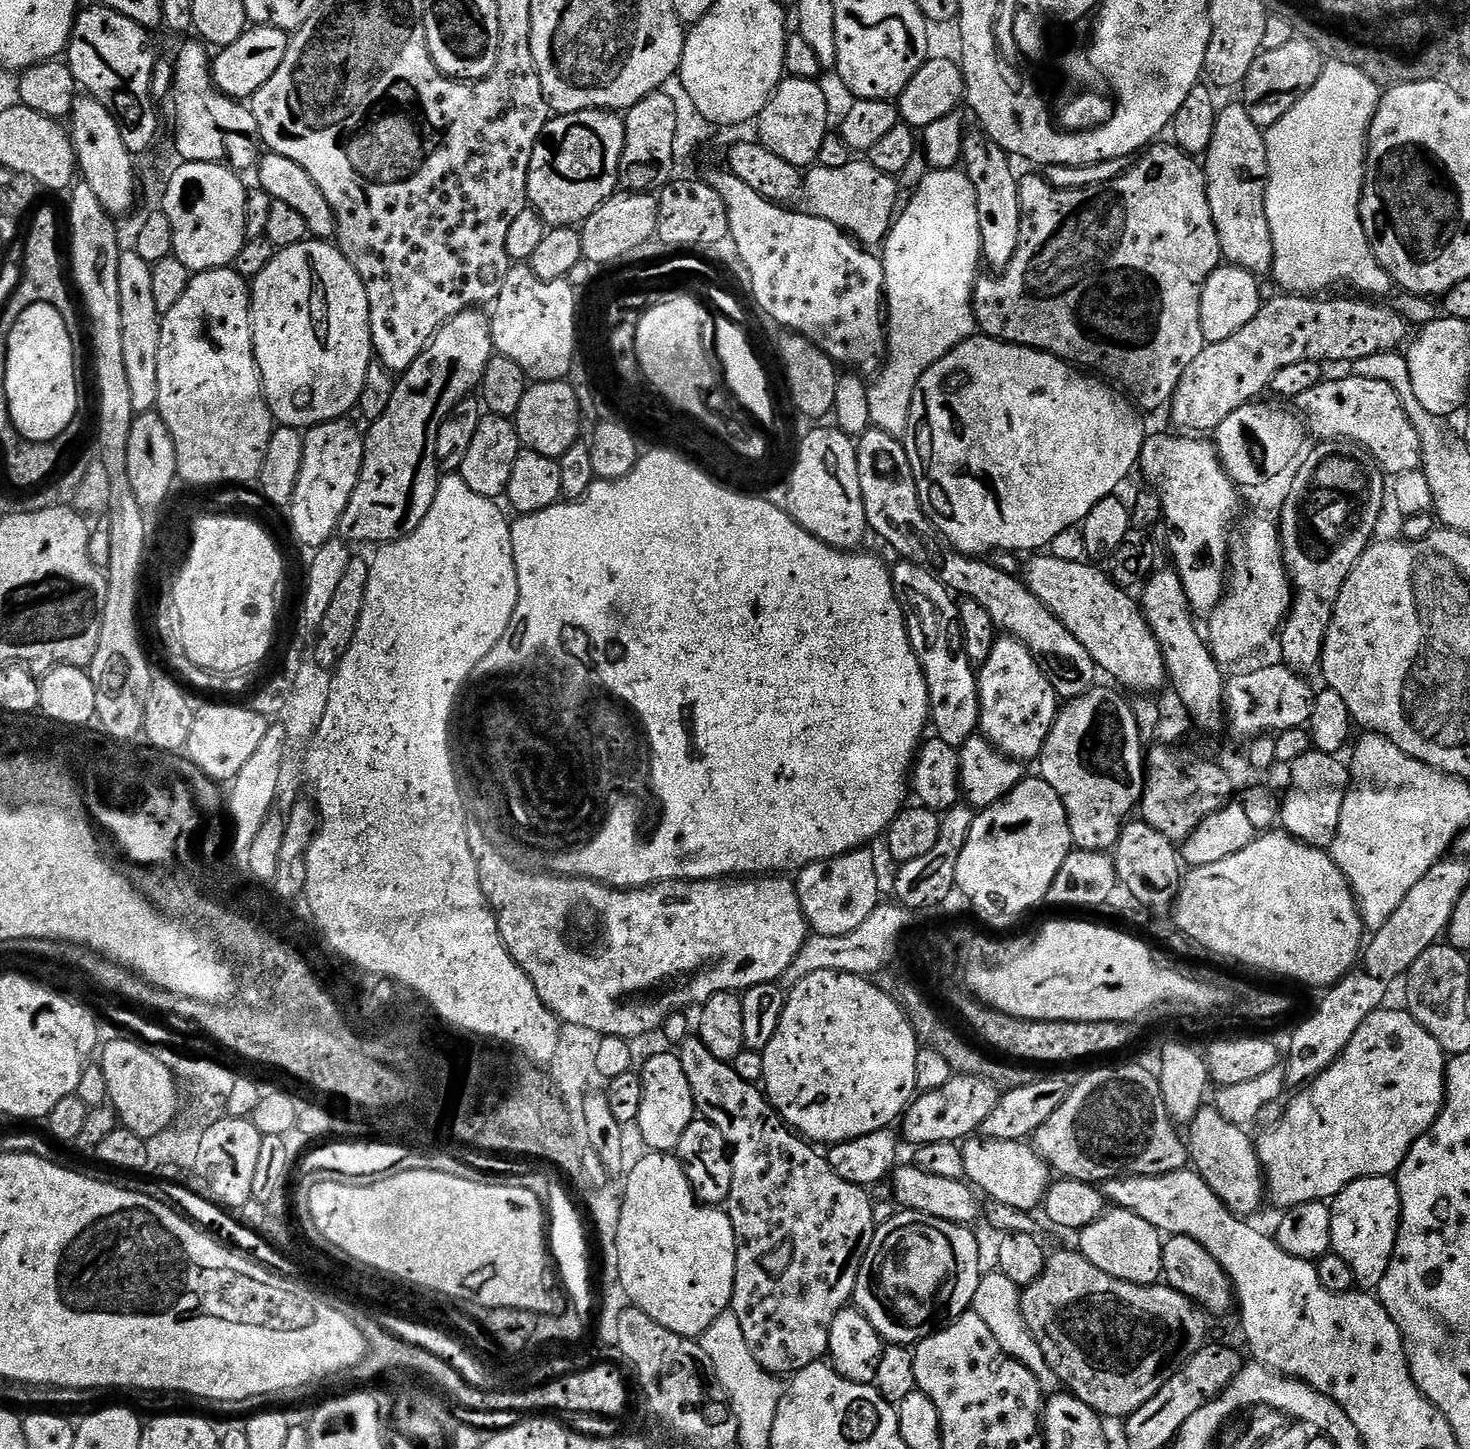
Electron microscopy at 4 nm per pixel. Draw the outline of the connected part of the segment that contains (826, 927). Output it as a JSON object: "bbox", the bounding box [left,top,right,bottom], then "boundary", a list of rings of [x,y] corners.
{"bbox":[794,847,882,937],"boundary":[[[865,847],[807,864],[799,869],[797,876],[794,880],[796,893],[811,931],[819,936],[840,937],[856,930],[882,902],[874,852]]]}

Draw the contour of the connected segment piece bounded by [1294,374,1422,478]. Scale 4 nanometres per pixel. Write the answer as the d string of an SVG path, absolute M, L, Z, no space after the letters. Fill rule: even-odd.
M1355 374L1341 380L1325 378L1314 390L1298 394L1294 398L1294 408L1302 417L1307 431L1317 437L1317 441L1351 440L1360 444L1389 477L1401 476L1403 472L1415 472L1422 464L1420 431L1412 425L1412 419L1400 401L1400 395L1386 382L1374 378L1362 378Z

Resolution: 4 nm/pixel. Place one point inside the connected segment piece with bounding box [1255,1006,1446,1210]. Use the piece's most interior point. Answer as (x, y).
(1359, 1118)

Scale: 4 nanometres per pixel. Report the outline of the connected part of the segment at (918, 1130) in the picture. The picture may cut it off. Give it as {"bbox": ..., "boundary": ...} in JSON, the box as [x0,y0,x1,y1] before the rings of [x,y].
{"bbox":[902,1074,1001,1146],"boundary":[[[954,1074],[950,1082],[946,1082],[946,1086],[938,1086],[938,1090],[920,1092],[909,1104],[907,1112],[902,1117],[903,1139],[907,1143],[909,1140],[912,1146],[951,1140],[963,1142],[980,1129],[982,1122],[986,1122],[986,1117],[990,1115],[990,1110],[994,1110],[1001,1095],[1001,1089],[989,1080]]]}

